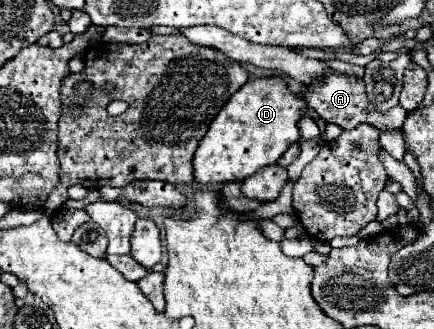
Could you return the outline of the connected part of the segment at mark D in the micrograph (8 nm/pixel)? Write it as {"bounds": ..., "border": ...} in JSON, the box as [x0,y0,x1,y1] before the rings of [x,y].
{"bounds":[193,79,305,183],"border":[[[255,79],[245,83],[229,103],[221,109],[221,115],[213,119],[209,135],[201,139],[197,155],[193,155],[193,177],[197,183],[231,183],[243,181],[263,167],[275,165],[277,159],[299,141],[297,121],[305,113],[305,103],[299,95],[287,89],[281,79]]]}

